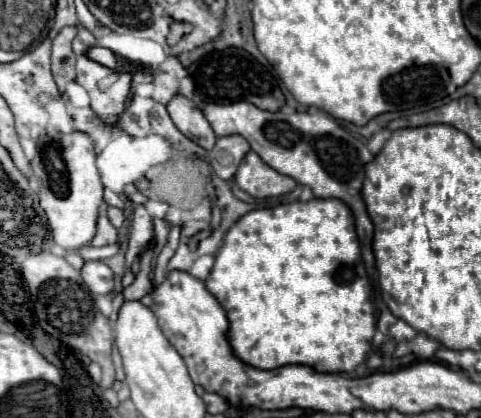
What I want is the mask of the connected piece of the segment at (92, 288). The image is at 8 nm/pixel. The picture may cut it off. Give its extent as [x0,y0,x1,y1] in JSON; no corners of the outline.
[81,262,113,297]

